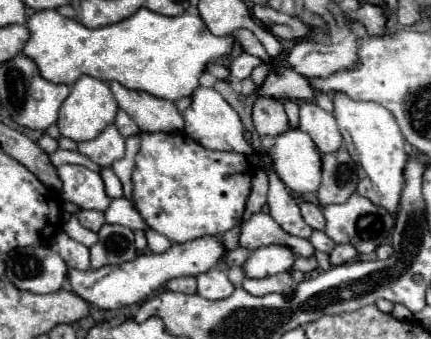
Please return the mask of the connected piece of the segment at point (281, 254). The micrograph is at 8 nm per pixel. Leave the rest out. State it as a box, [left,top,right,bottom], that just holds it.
[243,245,295,279]

